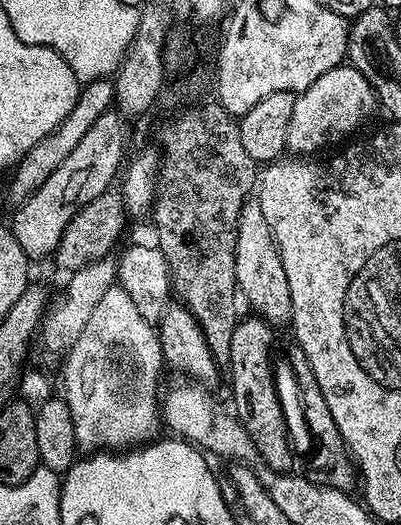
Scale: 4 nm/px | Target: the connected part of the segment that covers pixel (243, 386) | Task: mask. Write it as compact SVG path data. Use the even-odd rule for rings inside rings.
M256 316L240 317L233 328L233 344L229 344L227 366L231 370L231 398L235 401L233 413L256 445L259 462L273 470L287 472L297 462L287 438L285 416L277 400L277 388L273 384L273 357L271 358L271 331L273 326Z

